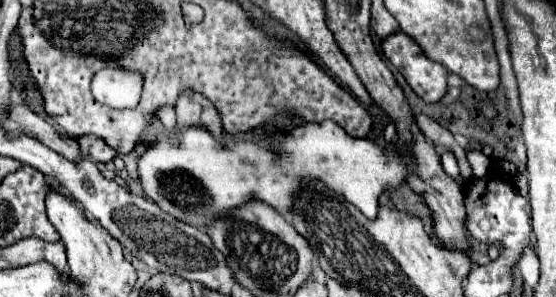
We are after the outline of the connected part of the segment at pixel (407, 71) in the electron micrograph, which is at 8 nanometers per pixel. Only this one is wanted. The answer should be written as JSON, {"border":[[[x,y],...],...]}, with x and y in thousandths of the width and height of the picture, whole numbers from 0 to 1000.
{"border":[[[714,104],[685,138],[685,165],[750,327],[764,347],[786,347],[797,333],[804,313],[804,232],[782,205],[772,205],[736,118]]]}

